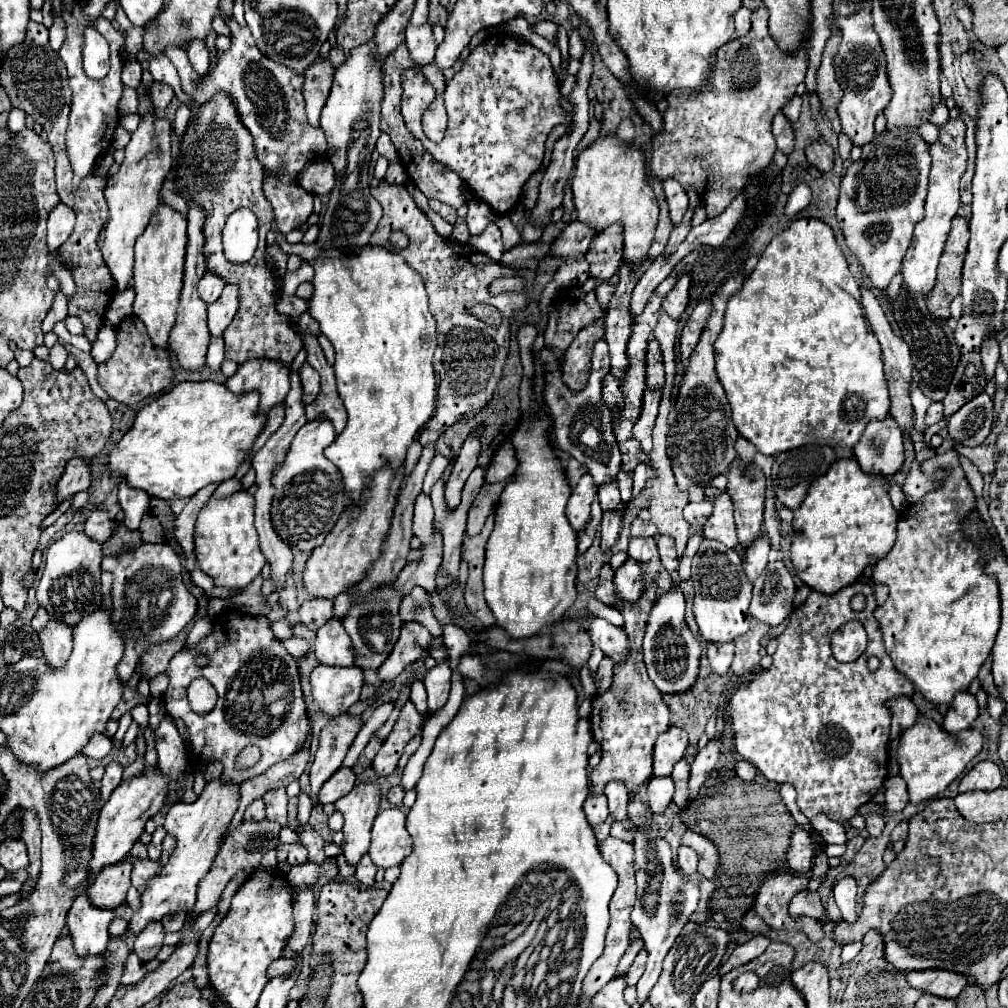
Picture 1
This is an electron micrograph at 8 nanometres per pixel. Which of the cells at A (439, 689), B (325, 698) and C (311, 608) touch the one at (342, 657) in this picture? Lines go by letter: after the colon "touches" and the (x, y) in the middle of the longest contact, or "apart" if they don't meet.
A: apart
B: touches (336, 664)
C: touches (325, 622)

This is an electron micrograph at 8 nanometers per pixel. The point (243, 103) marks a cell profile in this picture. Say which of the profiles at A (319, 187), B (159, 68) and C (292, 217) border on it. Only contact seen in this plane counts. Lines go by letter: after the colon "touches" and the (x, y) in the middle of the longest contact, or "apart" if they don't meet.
A: touches (307, 163)
B: touches (192, 99)
C: touches (273, 175)

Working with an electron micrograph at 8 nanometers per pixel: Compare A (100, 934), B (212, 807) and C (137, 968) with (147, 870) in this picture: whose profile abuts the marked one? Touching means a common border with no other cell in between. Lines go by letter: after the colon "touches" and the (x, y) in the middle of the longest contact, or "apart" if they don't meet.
A: apart
B: touches (154, 876)
C: apart

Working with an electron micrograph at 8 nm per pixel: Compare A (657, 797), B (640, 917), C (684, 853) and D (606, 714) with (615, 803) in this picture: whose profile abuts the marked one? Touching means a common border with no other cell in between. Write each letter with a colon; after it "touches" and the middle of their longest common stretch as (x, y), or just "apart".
A: apart
B: touches (625, 808)
C: apart
D: touches (618, 780)

